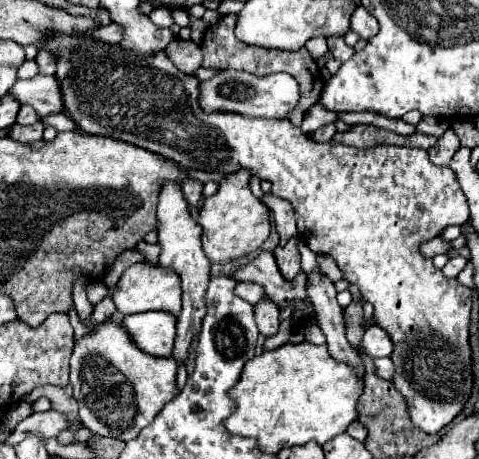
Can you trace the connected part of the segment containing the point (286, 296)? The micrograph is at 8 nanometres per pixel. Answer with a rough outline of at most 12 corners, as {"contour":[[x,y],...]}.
{"contour":[[261,251],[231,277],[263,285],[269,299],[285,309],[307,301],[305,273],[285,281],[273,251]]}

